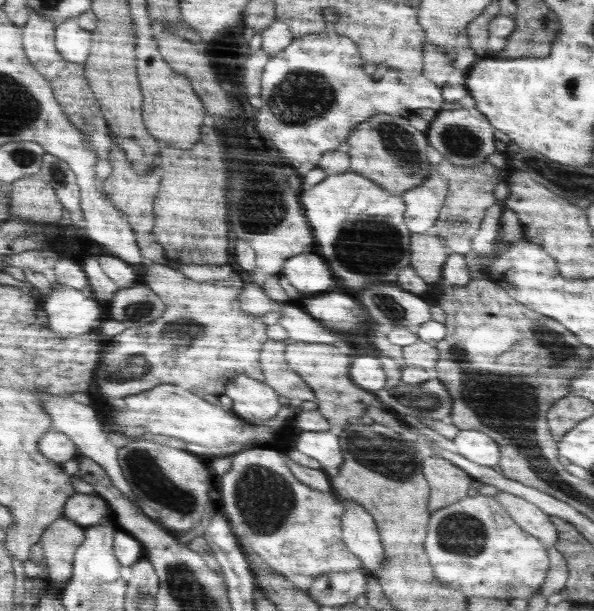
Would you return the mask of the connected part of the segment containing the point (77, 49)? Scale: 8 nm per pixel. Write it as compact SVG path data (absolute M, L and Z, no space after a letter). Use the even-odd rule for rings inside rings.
M76 19L62 22L56 29L57 50L61 55L66 55L72 63L82 64L88 57L88 51L91 47L91 37L87 29L82 29Z

